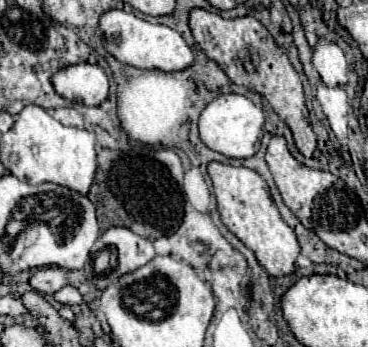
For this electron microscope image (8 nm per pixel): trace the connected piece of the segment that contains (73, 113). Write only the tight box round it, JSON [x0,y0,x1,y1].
[51,108,85,128]

